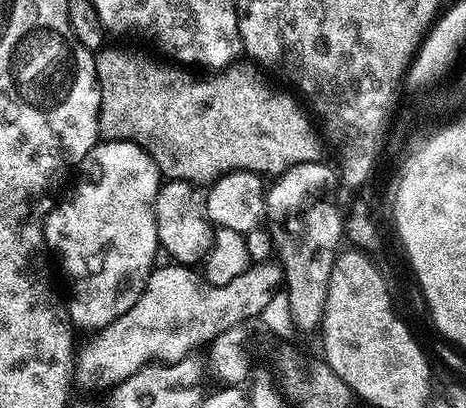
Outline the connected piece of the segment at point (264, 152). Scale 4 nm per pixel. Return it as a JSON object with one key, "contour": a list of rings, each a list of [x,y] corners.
{"contour":[[[109,46],[95,55],[94,65],[100,86],[98,130],[103,141],[135,143],[147,152],[167,181],[183,180],[199,186],[209,186],[230,172],[256,172],[266,178],[277,178],[290,167],[319,159],[319,133],[307,109],[289,91],[269,88],[264,81],[253,80],[250,76],[234,81],[197,80],[186,73],[189,71],[166,64],[157,64],[146,56]]]}

